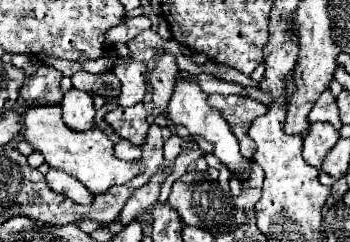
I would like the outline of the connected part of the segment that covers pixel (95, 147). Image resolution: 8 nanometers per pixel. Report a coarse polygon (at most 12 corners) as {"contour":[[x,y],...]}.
{"contour":[[58,104],[28,106],[24,140],[92,194],[144,170],[118,160],[98,126],[72,132]]}

